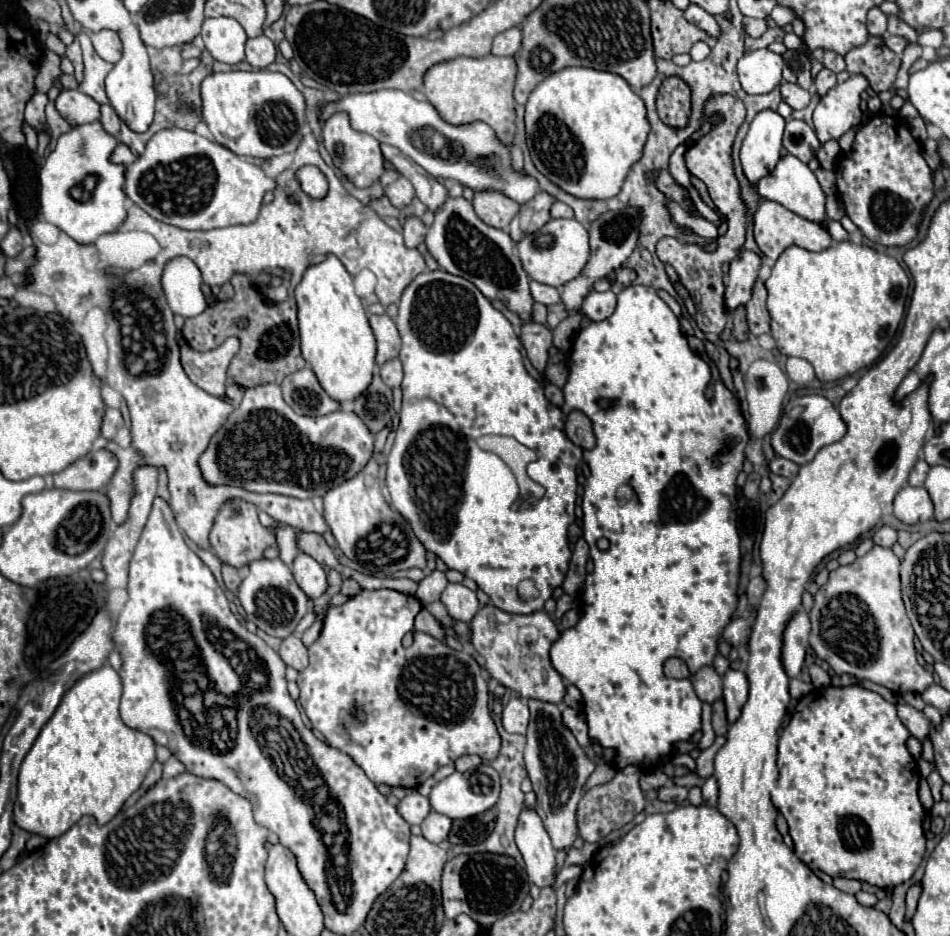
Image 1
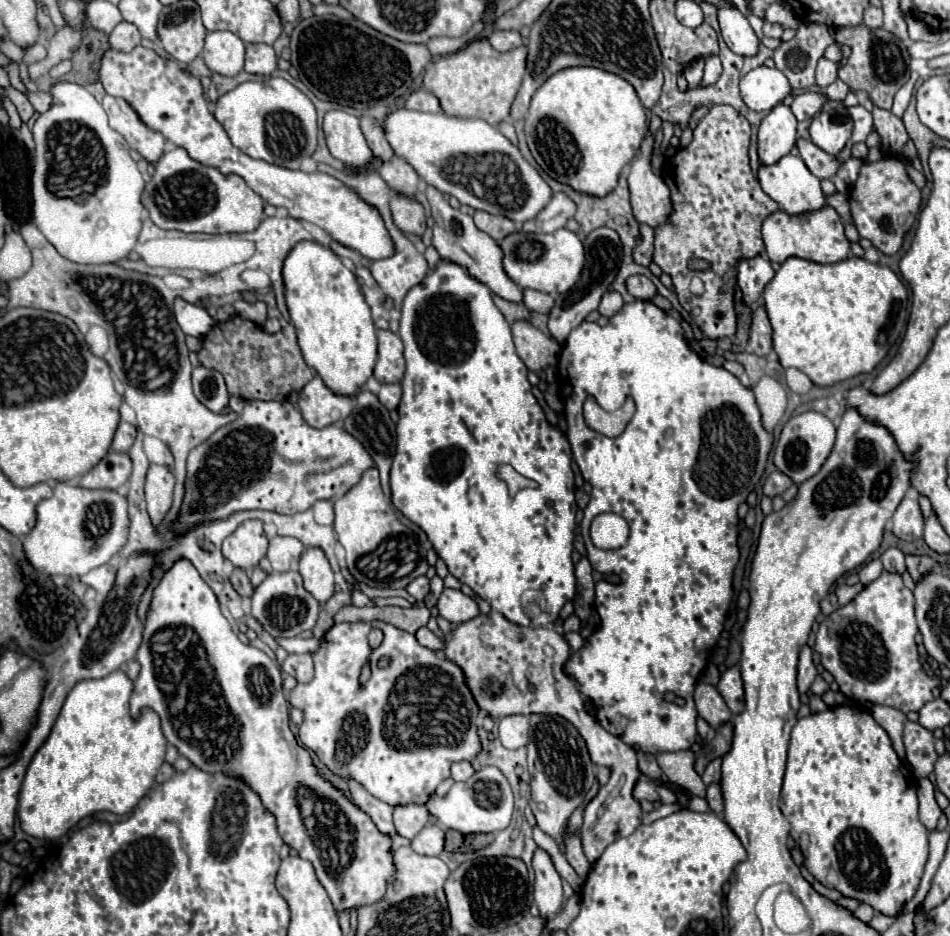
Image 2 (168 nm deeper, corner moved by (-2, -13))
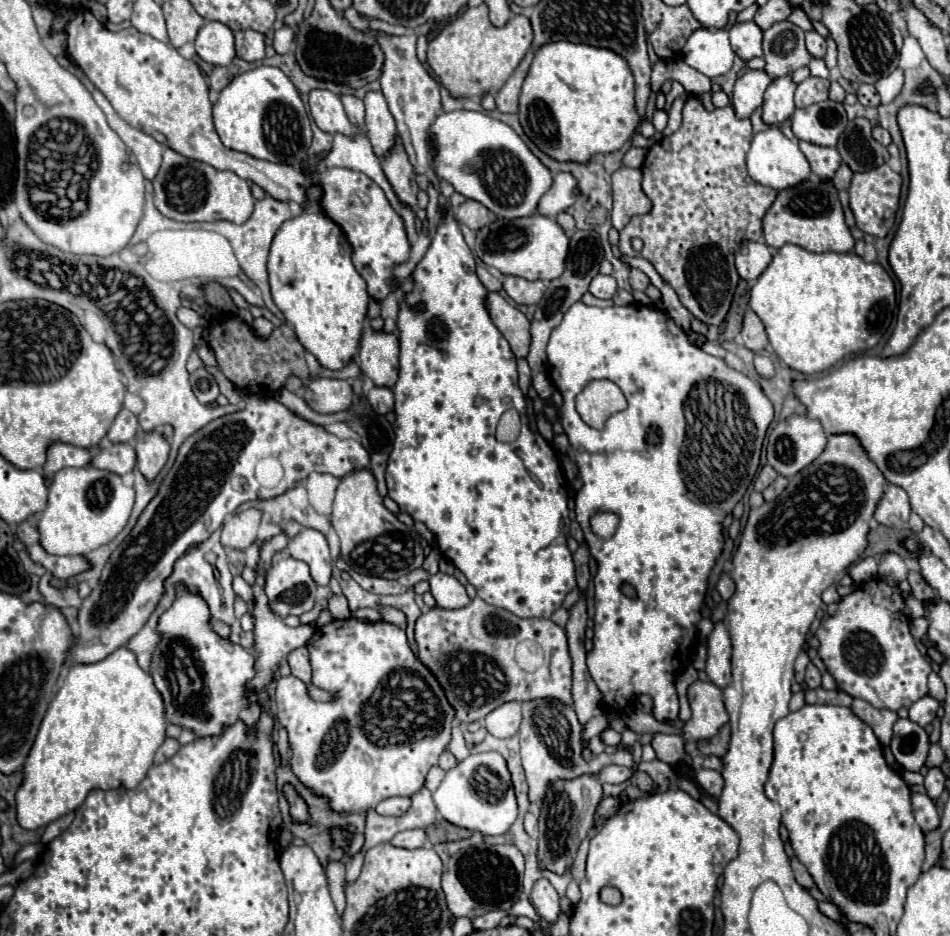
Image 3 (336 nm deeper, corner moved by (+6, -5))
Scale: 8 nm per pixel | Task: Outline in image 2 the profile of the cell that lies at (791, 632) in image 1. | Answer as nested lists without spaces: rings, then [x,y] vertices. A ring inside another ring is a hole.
[[[803,646],[801,654],[799,654],[799,674],[797,674],[797,684],[799,684],[801,694],[805,694],[811,688],[815,676],[817,676],[817,670],[815,670],[815,664],[813,664],[811,648]]]

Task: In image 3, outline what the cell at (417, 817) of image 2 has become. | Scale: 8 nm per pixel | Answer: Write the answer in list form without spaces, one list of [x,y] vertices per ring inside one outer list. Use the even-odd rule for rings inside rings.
[[[387,798],[375,808],[383,816],[403,816],[411,806],[411,798]]]

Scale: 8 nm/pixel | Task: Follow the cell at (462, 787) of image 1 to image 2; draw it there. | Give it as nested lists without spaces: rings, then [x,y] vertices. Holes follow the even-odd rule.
[[[483,766],[469,780],[455,782],[443,798],[431,796],[427,808],[437,820],[441,820],[441,824],[459,830],[461,834],[479,834],[479,832],[487,834],[487,832],[505,830],[515,810],[511,786],[503,776],[503,772],[495,766]]]

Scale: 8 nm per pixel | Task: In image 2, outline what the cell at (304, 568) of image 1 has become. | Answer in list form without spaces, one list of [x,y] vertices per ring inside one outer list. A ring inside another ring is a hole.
[[[305,548],[299,558],[299,572],[303,576],[305,588],[319,600],[327,602],[335,592],[335,580],[331,564],[321,548]]]

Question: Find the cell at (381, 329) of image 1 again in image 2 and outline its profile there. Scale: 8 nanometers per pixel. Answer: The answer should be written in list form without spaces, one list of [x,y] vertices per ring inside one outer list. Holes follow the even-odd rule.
[[[377,330],[379,338],[379,356],[373,370],[373,376],[381,384],[401,382],[405,372],[405,358],[403,358],[403,342],[391,330]]]

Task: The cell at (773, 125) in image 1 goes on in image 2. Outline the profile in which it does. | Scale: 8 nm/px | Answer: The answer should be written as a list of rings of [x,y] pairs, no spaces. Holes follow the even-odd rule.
[[[779,102],[759,126],[759,162],[775,164],[797,142],[797,118],[791,106]]]

